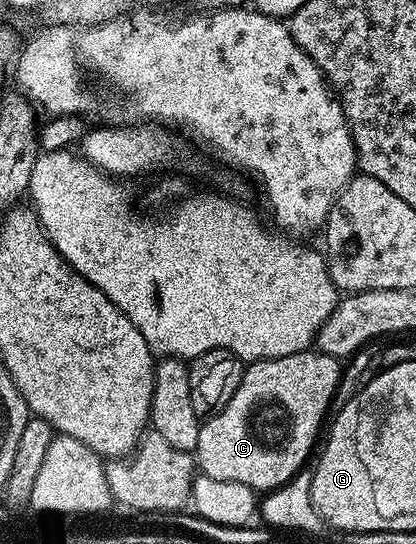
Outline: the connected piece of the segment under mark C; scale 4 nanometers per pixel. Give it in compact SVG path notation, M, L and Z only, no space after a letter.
M318 351L250 362L243 370L237 391L233 391L233 399L229 399L217 415L206 418L200 424L197 447L193 451L198 468L213 479L245 483L256 491L270 491L284 485L308 464L307 456L315 445L319 424L327 409L332 408L331 396L339 385L340 372L340 358Z

